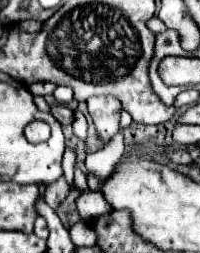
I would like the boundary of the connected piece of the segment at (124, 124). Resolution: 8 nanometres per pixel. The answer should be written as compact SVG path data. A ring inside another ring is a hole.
M121 112L121 128L119 134L102 149L87 155L86 168L94 174L100 181L104 181L114 170L116 164L120 161L125 152L124 130L131 126L131 116L129 112Z

